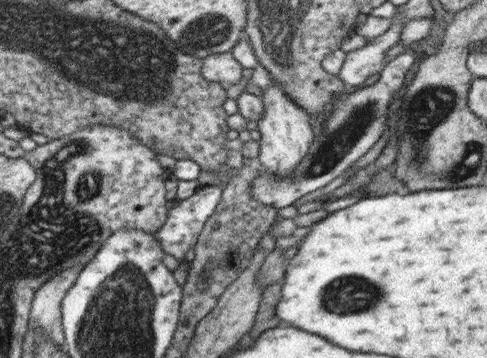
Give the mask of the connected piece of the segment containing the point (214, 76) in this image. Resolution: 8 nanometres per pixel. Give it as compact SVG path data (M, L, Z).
M232 52L209 54L202 62L200 74L205 80L219 82L226 87L239 86L243 68L236 62Z

